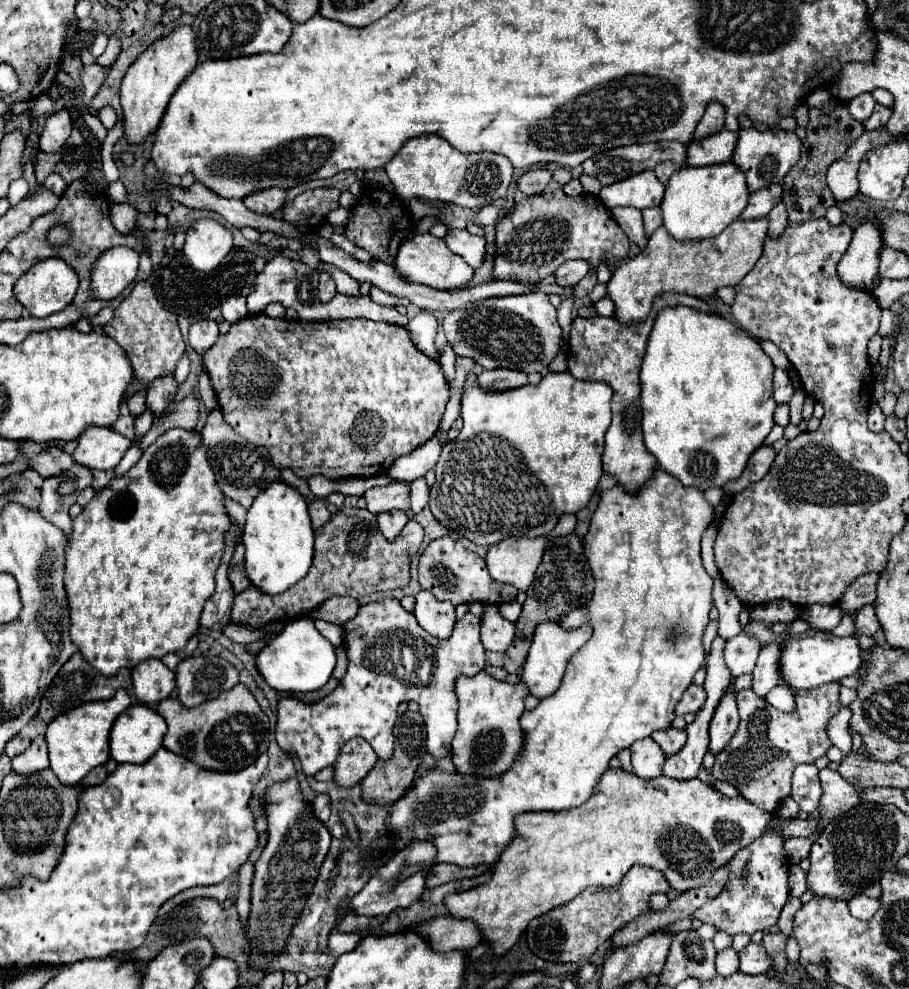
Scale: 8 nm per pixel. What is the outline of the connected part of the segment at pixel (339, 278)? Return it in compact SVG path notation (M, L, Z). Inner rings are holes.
M320 264L318 272L328 272L328 274L336 280L336 286L338 286L338 292L340 292L340 294L358 296L358 286L360 286L360 284L358 284L356 280L352 280L346 272L338 270L336 266L332 266L332 264Z

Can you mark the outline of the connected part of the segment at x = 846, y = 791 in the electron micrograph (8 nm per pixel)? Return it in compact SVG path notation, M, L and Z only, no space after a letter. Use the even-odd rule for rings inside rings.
M824 768L820 770L820 784L822 784L822 800L820 800L820 826L818 832L838 814L850 810L860 802L860 790L850 786L838 772Z

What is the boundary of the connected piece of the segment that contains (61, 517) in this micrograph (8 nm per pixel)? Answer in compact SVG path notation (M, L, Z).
M74 464L70 474L58 474L54 478L46 478L42 486L42 504L40 514L58 526L64 534L72 532L72 518L68 516L70 506L76 502L76 492L80 492L92 484L92 472L84 466Z

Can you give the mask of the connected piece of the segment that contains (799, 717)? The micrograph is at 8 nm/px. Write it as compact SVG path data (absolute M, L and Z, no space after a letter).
M836 682L814 690L800 690L794 694L796 712L784 714L776 708L770 708L766 700L758 698L752 690L742 690L736 696L740 714L738 730L732 736L728 748L716 756L712 774L700 770L698 778L702 778L706 784L712 784L714 780L728 782L746 800L758 804L766 812L774 812L780 800L790 796L790 780L794 768L804 762L814 762L832 746L826 734L826 724L840 710L838 692L840 686Z

